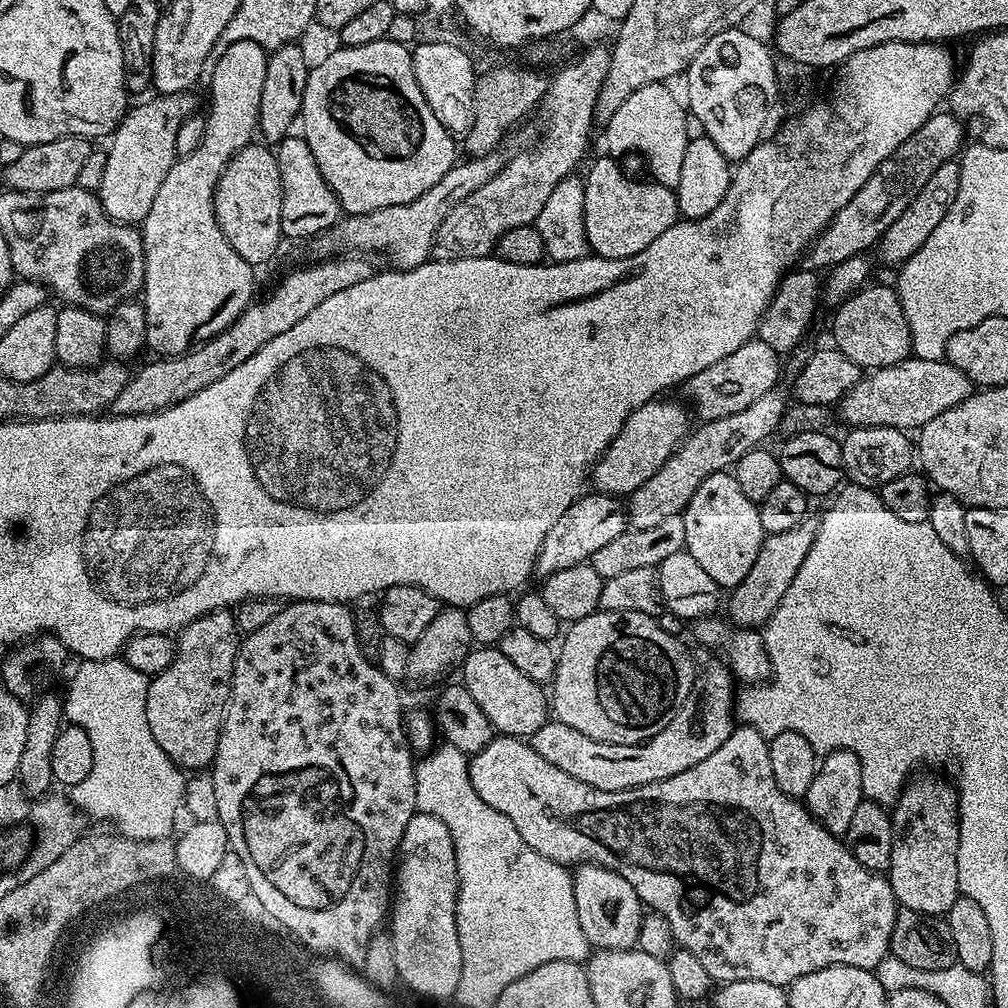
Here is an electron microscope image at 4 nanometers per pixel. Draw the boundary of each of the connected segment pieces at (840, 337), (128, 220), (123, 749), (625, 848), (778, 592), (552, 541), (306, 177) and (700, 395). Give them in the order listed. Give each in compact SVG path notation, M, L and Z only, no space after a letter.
M869 283L856 291L850 299L843 300L833 312L836 313L832 316L831 343L861 370L894 366L912 355L910 326L902 310L900 296L891 283Z
M191 91L175 92L169 96L153 95L153 100L145 104L129 107L124 113L115 132L111 133L112 145L106 148L106 170L102 174L102 182L98 195L102 202L102 210L118 224L143 225L146 214L150 214L150 206L154 206L154 194L158 194L158 186L170 174L170 166L178 159L176 142L178 129L186 118L196 111L196 100Z
M122 658L111 660L85 660L77 663L76 673L68 684L68 693L63 693L64 718L68 724L77 724L86 734L90 734L90 746L94 746L94 766L82 782L71 785L70 796L80 801L97 816L112 816L122 828L121 836L129 840L162 840L169 835L176 815L181 815L184 803L186 776L168 757L166 750L154 742L150 734L150 722L146 722L146 694L149 677L144 676L134 666Z
M747 726L733 727L730 738L726 738L726 742L722 742L722 746L718 746L710 758L702 758L698 766L690 766L690 770L682 770L682 774L674 774L674 778L662 778L662 782L650 782L630 790L594 790L594 786L586 786L586 782L570 778L570 774L558 770L558 766L550 766L550 762L533 750L527 739L519 736L496 734L482 751L470 756L468 773L474 790L478 790L478 798L482 798L486 806L494 806L498 814L506 814L506 818L514 822L518 834L522 834L526 846L538 850L542 858L550 858L565 866L597 864L622 874L622 878L634 886L634 894L638 894L641 905L662 914L662 918L670 922L673 941L679 947L690 950L690 954L694 954L694 958L706 966L706 974L710 974L713 981L729 984L749 980L787 986L806 974L814 974L814 970L839 964L874 970L890 954L898 905L887 875L871 872L862 866L862 862L858 862L858 858L854 858L848 849L847 843L823 828L797 797L787 796L778 790L778 782L774 782L774 774L770 770L768 740L758 730Z
M806 518L794 526L794 530L782 530L782 534L773 536L765 535L758 558L754 558L754 566L750 566L750 574L746 574L746 578L742 578L742 582L731 589L732 601L728 604L727 615L733 625L756 630L767 624L782 598L786 598L790 582L794 582L798 570L802 570L802 562L806 562L806 554L810 554L810 546L814 546L817 525L815 519Z
M595 490L582 494L566 509L566 514L562 514L562 518L554 522L554 527L546 534L542 550L536 559L535 575L543 578L558 570L566 570L566 566L578 566L591 561L594 550L607 546L624 531L626 508L617 497L605 496L604 493Z
M289 134L275 145L276 161L280 171L280 191L282 192L282 210L280 211L281 237L292 240L308 240L332 228L341 219L342 209L334 190L322 178L322 170L318 170L318 162L314 162L314 154L304 141L303 135Z
M758 338L747 340L742 346L738 346L738 350L734 350L734 354L714 362L714 366L706 366L706 370L694 374L694 378L685 380L682 385L685 396L683 399L695 415L696 412L700 415L701 421L730 418L730 414L746 410L746 406L758 402L762 394L773 391L779 385L776 383L780 380L780 360L778 353L766 346L766 342Z

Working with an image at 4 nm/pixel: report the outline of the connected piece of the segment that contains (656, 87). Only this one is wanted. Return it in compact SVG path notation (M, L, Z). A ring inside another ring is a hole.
M661 82L634 90L630 98L626 98L626 102L622 102L618 110L614 110L614 118L610 118L610 122L603 125L602 131L604 140L608 143L607 151L613 157L620 158L627 152L640 153L647 175L655 183L674 190L678 186L682 161L690 139L690 120L686 115L685 105L676 101L675 94L668 87L667 83Z

